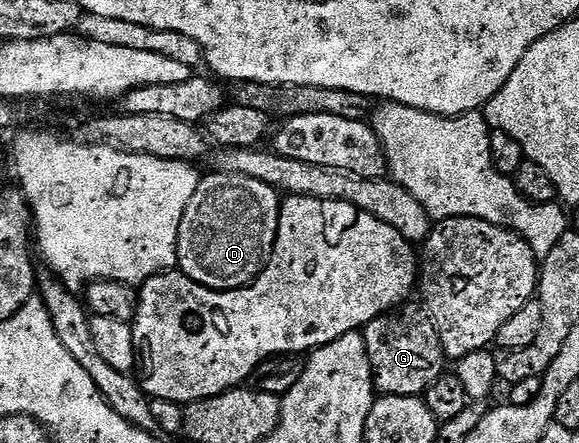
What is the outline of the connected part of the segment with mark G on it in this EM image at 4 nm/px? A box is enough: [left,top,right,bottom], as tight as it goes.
[364,303,447,397]

